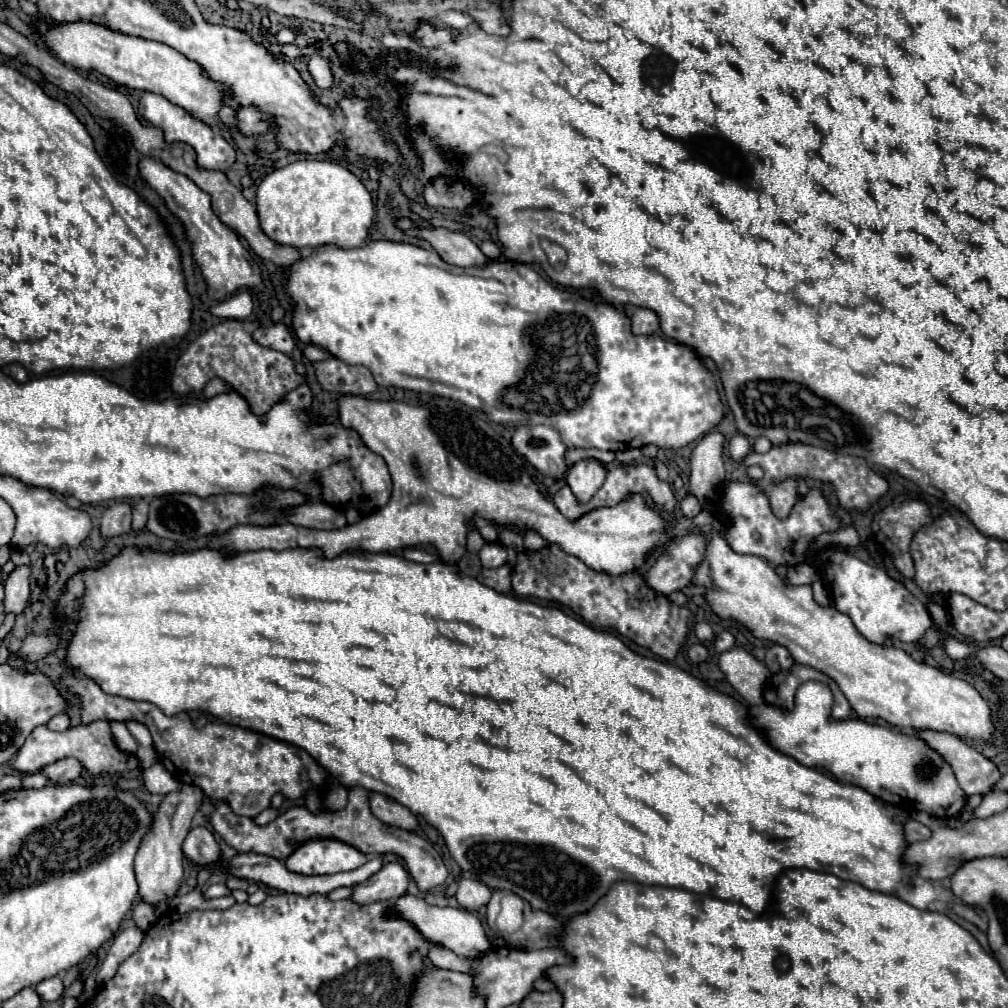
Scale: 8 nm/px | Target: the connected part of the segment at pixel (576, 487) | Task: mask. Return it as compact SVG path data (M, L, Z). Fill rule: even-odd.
M594 458L576 462L566 474L566 482L580 502L590 500L594 492L604 484L604 478L606 478L606 468L600 460Z

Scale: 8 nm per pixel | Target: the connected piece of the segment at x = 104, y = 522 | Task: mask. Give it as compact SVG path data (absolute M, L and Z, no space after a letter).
M116 502L114 506L110 506L102 520L100 520L100 532L102 536L110 538L110 536L120 536L126 534L130 530L130 522L132 522L132 508L128 502Z

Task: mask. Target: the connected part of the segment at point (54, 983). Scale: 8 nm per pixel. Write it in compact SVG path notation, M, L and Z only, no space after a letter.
M58 976L46 978L46 980L42 980L42 982L36 986L36 992L40 994L42 1000L46 1000L46 1002L56 1002L56 1000L62 996L62 992L64 992L64 984L62 984L62 980L60 980Z

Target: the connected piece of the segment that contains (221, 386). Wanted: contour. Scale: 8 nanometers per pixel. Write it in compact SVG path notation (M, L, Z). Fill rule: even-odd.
M212 378L212 380L204 386L204 396L206 396L206 398L212 398L212 396L222 394L222 392L228 392L228 390L230 390L230 386L228 386L224 380Z

